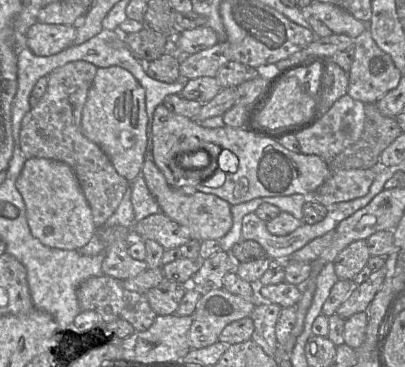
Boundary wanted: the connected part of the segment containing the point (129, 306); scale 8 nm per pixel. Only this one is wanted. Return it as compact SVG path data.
M108 275L93 276L84 280L78 286L76 295L81 311L97 312L102 318L102 324L124 319L134 327L135 331L145 331L157 316L145 293L127 290L122 286L121 281Z

